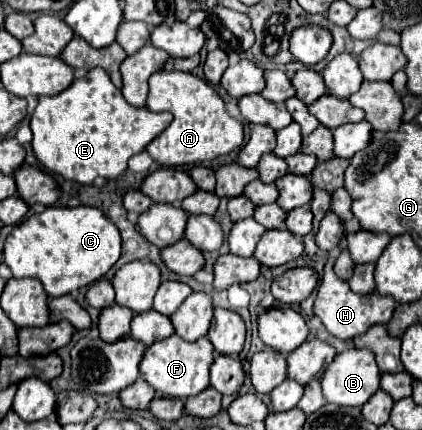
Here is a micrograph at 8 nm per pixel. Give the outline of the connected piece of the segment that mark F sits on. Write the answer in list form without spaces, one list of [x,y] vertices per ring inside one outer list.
[[[172,335],[164,341],[152,343],[146,349],[146,353],[140,361],[140,375],[156,389],[158,395],[186,399],[186,397],[202,393],[210,385],[208,369],[210,369],[212,361],[214,361],[214,347],[210,345],[208,337],[200,337],[198,341],[188,343],[182,337]]]

